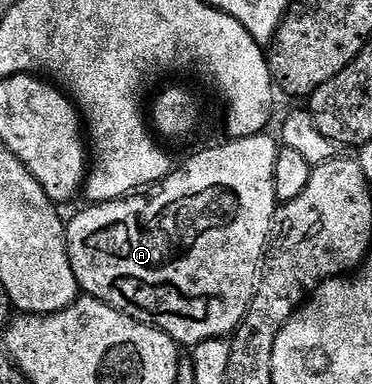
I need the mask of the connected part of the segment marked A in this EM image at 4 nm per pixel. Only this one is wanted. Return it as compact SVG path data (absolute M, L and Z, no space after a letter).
M265 132L247 138L226 140L223 146L214 146L211 150L202 150L199 154L192 155L179 170L178 167L171 169L169 176L149 192L116 202L87 205L85 207L87 210L82 210L74 219L69 219L66 222L66 247L72 264L72 272L76 276L79 287L89 297L99 298L112 308L132 316L132 320L163 330L169 338L174 339L183 347L193 348L202 341L211 341L213 338L225 339L233 335L241 326L246 313L249 312L250 303L253 302L260 285L260 271L263 269L264 259L268 254L268 243L271 241L272 231L276 226L276 211L280 206L276 185L280 142L277 137L269 138L269 136L270 134Z

